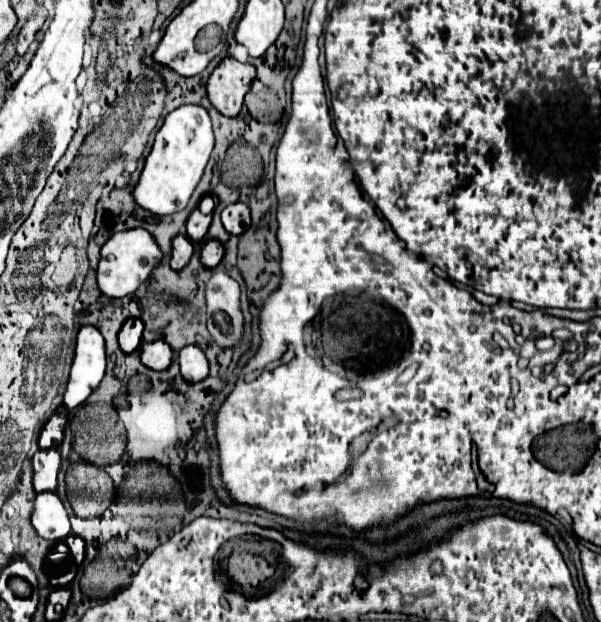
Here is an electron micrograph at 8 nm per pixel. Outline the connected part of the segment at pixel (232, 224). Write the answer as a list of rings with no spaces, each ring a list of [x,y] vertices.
[[[236,202],[236,204],[228,204],[222,210],[222,224],[226,228],[226,232],[240,236],[248,226],[250,226],[250,210],[246,204]]]

